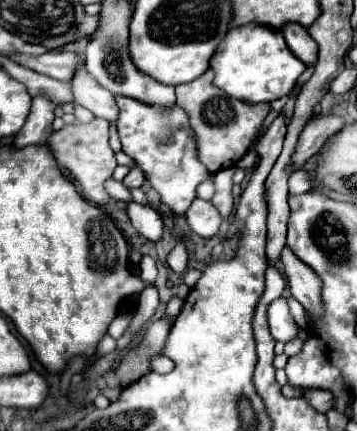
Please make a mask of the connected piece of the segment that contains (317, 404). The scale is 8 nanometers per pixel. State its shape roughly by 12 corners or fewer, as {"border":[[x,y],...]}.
{"border":[[310,388],[306,398],[318,412],[336,404],[332,392]]}

